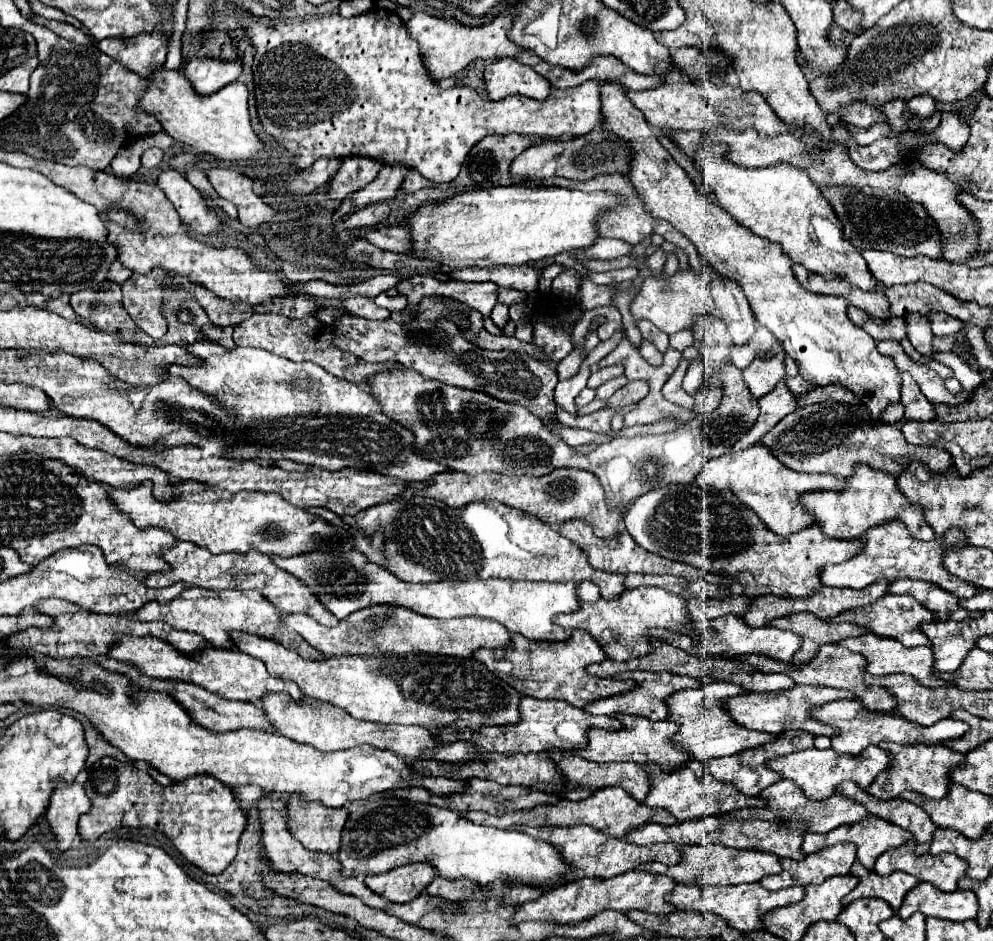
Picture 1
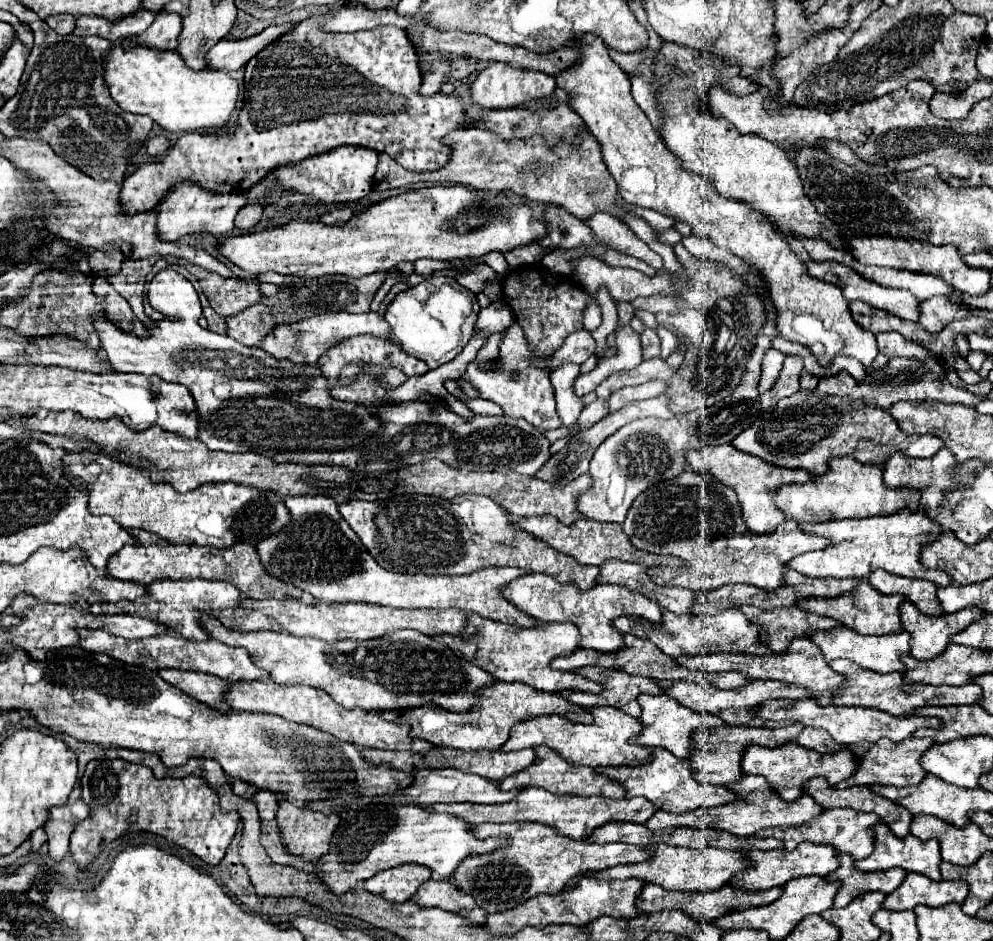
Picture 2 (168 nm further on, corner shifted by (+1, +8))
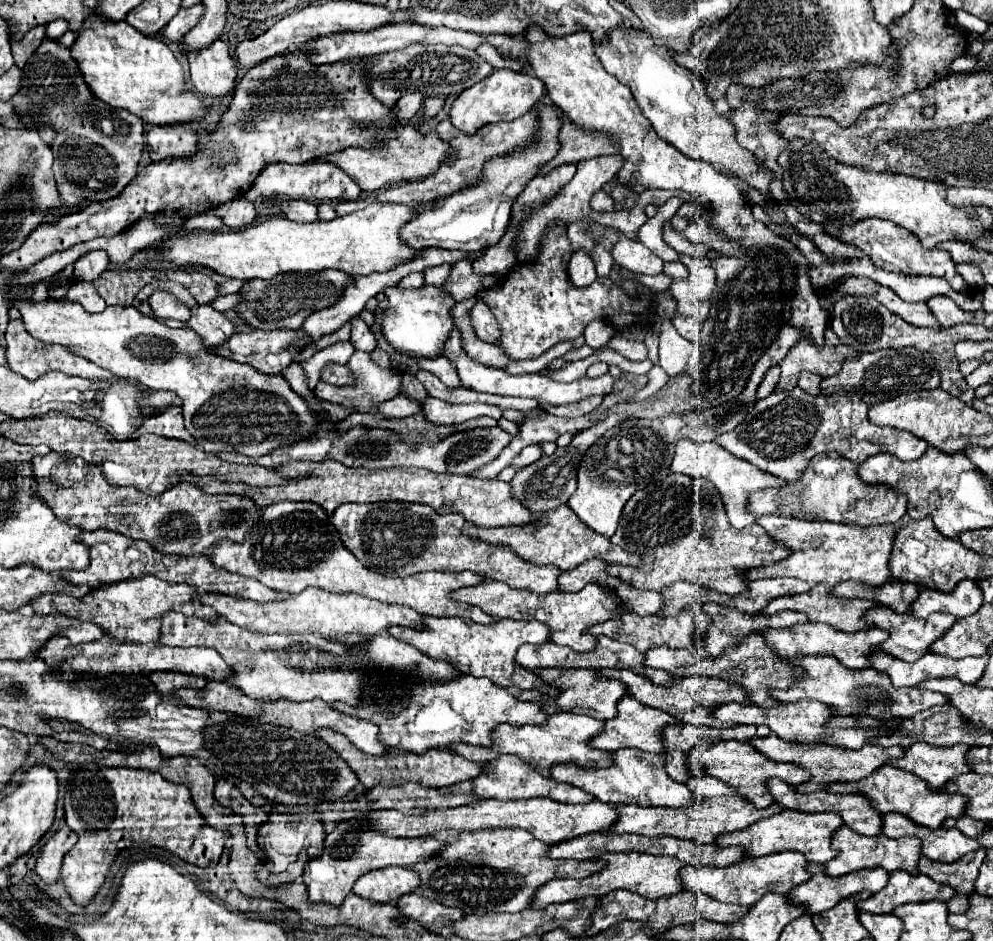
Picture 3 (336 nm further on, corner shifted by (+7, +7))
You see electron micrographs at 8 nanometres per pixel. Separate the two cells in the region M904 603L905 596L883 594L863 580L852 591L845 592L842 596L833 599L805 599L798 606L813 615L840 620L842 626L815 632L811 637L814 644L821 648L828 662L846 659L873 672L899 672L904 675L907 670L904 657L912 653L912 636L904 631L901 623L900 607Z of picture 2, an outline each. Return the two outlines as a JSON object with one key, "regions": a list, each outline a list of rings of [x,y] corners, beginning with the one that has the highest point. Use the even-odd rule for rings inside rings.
{"regions":[[[[861,581],[857,587],[842,596],[833,599],[805,599],[798,606],[813,615],[840,620],[841,625],[852,628],[857,634],[865,636],[883,636],[904,632],[901,623],[901,605],[906,603],[905,596],[900,594],[883,594],[873,588],[869,582]]],[[[842,625],[838,628],[815,632],[811,639],[814,644],[817,644],[818,648],[821,648],[823,656],[828,662],[837,659],[851,660],[861,668],[881,674],[899,672],[904,675],[907,670],[904,657],[912,653],[912,636],[906,631],[884,634],[883,636],[865,636],[857,634],[852,628]]]]}

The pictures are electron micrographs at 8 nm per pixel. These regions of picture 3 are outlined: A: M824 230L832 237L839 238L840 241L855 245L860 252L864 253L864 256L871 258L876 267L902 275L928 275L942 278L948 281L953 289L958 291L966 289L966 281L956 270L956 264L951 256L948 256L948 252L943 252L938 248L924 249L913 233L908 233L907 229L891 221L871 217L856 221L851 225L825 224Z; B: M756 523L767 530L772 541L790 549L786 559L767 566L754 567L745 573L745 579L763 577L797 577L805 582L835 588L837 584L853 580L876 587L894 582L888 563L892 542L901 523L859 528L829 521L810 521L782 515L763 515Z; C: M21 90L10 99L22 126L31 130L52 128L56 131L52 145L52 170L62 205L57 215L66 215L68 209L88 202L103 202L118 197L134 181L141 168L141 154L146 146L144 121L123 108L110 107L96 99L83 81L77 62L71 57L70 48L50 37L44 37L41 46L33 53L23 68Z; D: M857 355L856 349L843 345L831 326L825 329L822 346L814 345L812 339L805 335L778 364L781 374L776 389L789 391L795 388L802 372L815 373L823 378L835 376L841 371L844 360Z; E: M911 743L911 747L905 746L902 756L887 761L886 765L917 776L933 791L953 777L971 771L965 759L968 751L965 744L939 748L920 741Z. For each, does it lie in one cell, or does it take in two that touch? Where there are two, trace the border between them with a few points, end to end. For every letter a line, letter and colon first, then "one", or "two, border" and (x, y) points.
A: one
B: one
C: one
D: one
E: one

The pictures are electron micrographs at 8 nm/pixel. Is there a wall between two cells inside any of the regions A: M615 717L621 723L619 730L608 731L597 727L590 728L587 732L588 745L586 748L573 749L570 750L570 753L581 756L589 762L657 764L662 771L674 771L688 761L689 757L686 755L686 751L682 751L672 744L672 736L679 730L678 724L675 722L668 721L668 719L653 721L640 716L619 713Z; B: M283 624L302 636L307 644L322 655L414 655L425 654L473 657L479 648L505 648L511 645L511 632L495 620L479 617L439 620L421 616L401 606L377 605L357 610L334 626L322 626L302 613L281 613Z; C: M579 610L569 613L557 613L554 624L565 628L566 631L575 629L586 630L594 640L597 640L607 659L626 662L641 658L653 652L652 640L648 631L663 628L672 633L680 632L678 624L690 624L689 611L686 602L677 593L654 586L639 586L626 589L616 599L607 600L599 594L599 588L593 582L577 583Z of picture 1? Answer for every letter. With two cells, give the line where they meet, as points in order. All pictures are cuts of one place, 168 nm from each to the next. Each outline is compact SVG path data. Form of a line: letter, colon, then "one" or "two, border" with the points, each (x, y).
A: one
B: one
C: one

